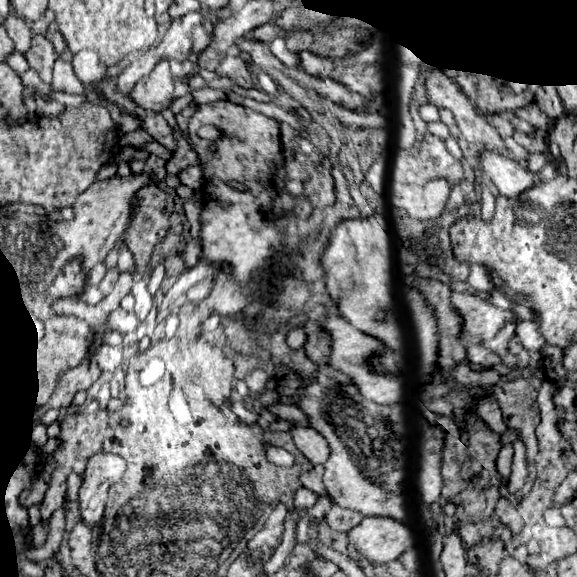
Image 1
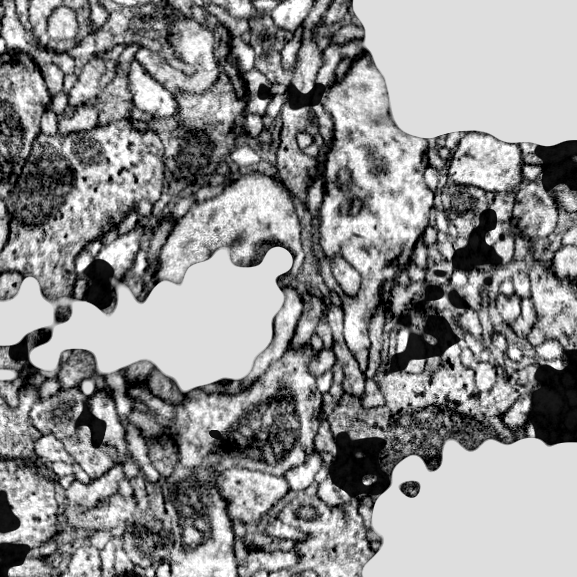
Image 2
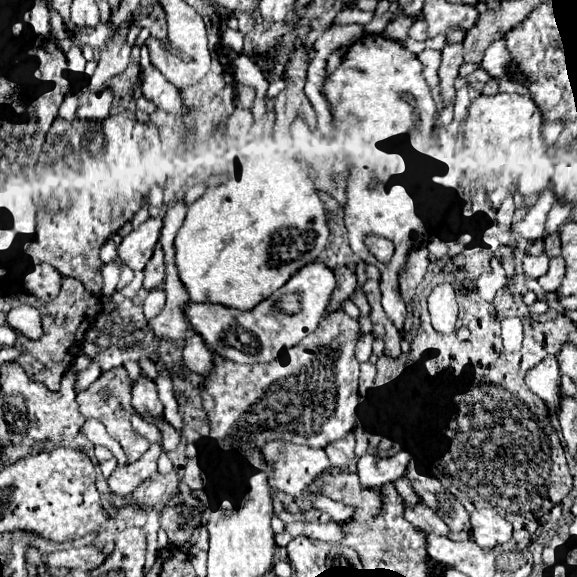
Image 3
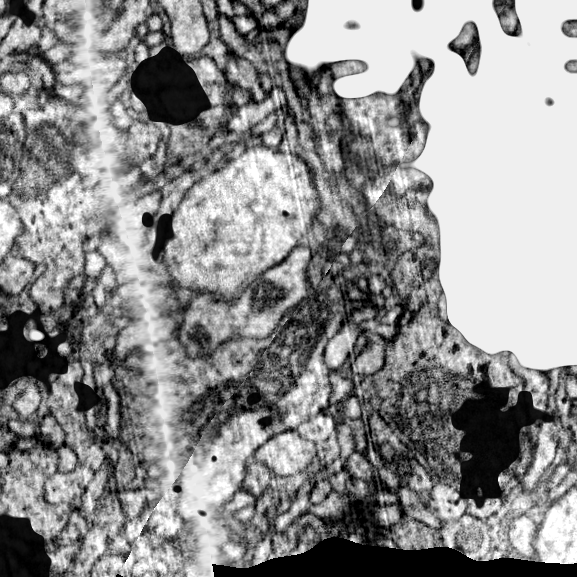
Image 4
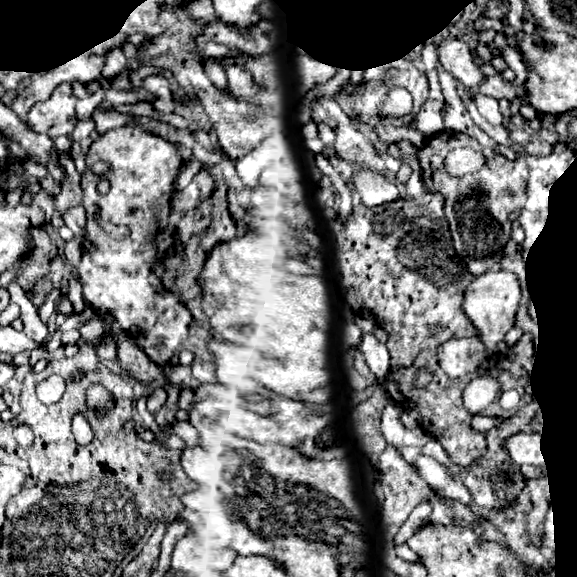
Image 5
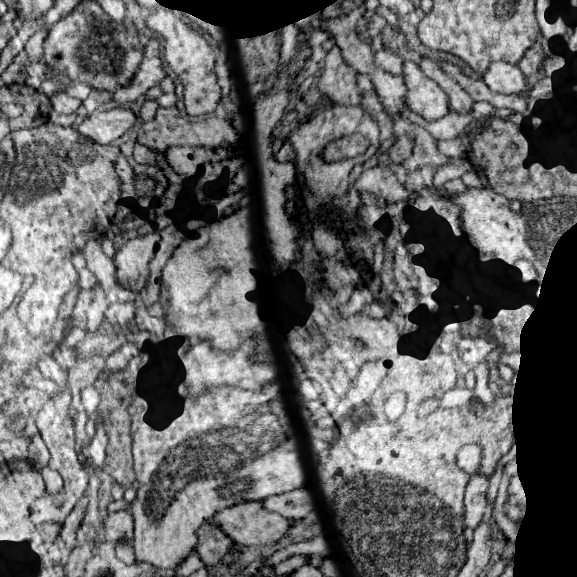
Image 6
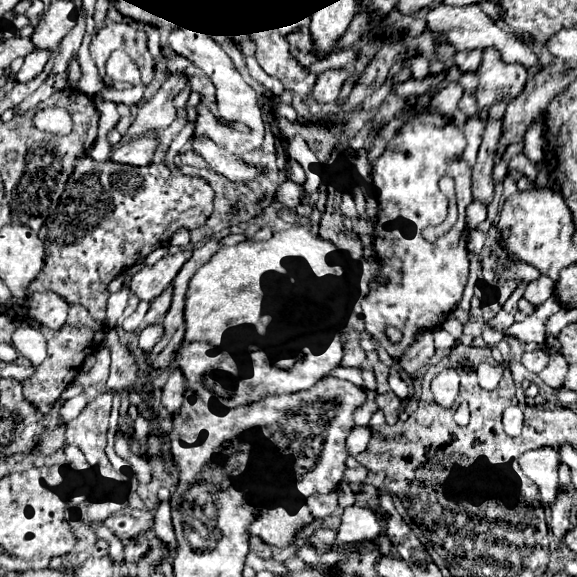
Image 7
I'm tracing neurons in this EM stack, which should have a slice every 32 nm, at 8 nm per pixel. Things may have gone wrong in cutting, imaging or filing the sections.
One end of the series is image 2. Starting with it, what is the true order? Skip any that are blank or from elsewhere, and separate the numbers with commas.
2, 3, 7, 5, 1, 4, 6

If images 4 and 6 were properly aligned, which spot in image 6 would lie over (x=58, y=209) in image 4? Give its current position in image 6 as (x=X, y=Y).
(x=48, y=219)

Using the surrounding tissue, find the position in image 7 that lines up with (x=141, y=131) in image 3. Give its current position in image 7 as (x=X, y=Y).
(x=189, y=180)

